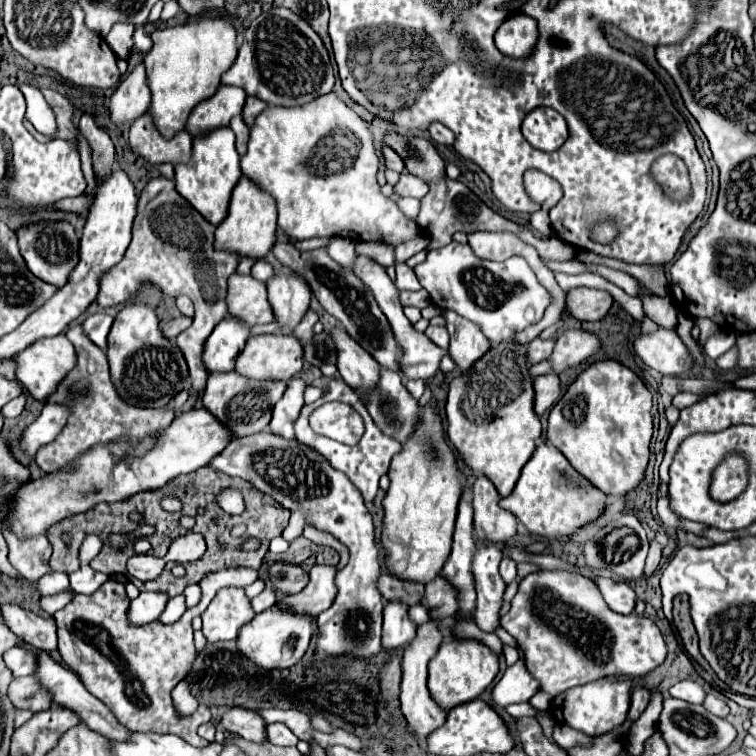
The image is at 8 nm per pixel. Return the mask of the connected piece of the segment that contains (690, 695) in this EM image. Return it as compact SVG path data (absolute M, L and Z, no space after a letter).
M678 681L676 685L672 685L668 689L668 693L676 699L682 699L682 701L694 703L694 705L700 705L704 701L704 695L706 695L704 689L694 681Z

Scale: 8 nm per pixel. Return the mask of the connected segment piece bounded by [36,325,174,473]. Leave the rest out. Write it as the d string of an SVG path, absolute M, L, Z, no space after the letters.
M80 325L70 327L66 331L66 337L74 345L78 361L76 361L74 369L68 371L68 375L62 379L62 383L58 383L56 391L50 397L46 397L44 403L66 405L72 411L70 411L66 427L56 437L56 441L46 445L44 449L40 449L36 455L38 467L46 473L58 473L62 469L70 469L72 463L82 453L86 453L90 447L94 447L98 443L114 443L114 441L120 441L122 437L128 437L128 441L132 445L136 445L142 439L154 437L154 435L158 435L158 431L164 431L174 419L172 409L140 409L140 407L128 405L120 395L116 395L116 387L108 373L106 353L102 349L98 349L82 333Z

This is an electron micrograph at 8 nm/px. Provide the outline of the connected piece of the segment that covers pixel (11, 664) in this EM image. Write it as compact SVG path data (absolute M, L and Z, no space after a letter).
M12 647L3 654L7 668L14 673L13 677L22 677L34 673L34 659L24 649Z

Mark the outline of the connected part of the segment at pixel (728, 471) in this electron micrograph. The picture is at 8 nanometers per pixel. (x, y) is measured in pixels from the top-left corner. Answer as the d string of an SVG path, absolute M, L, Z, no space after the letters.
M732 451L722 459L722 463L714 469L710 481L710 497L718 503L730 503L748 487L748 463L744 455Z

